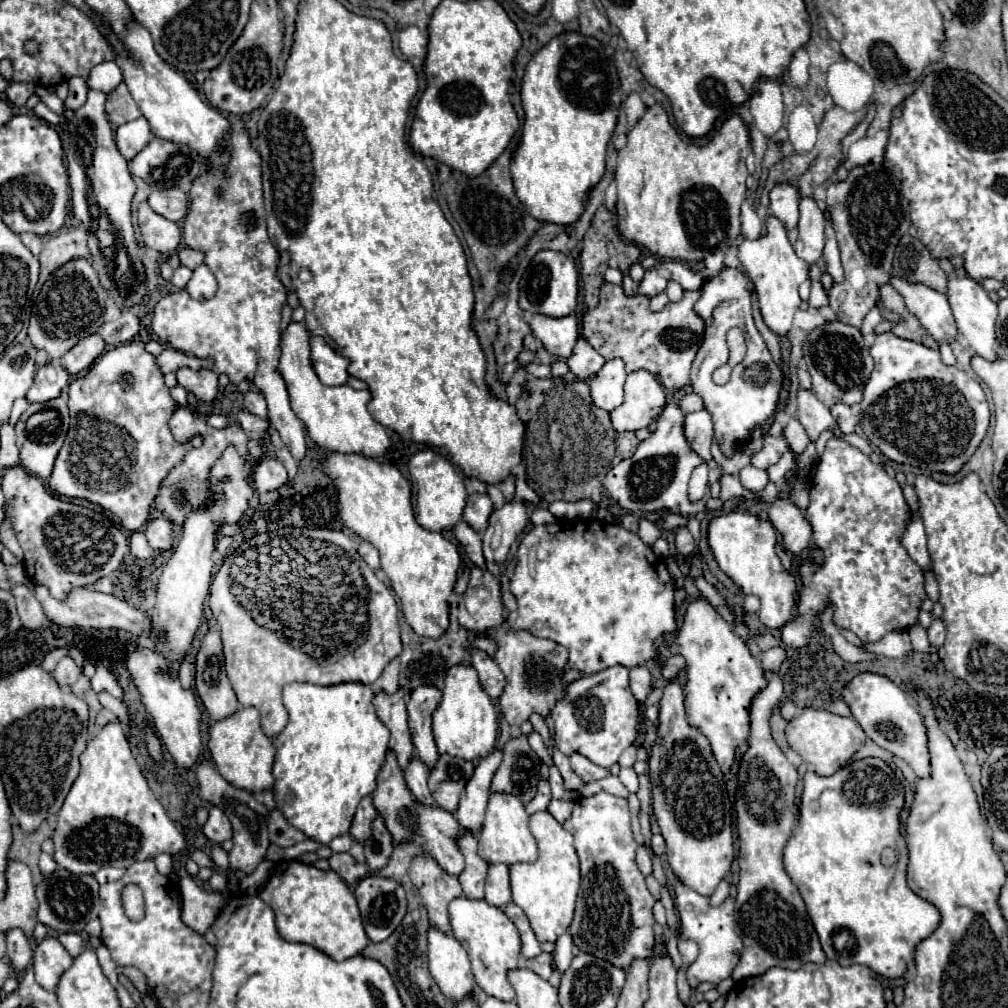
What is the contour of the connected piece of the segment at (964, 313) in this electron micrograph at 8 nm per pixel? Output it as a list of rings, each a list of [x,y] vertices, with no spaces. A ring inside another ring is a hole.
[[[950,277],[948,279],[948,291],[946,291],[948,303],[952,307],[958,333],[966,337],[970,349],[978,353],[984,359],[996,359],[994,353],[994,343],[996,343],[996,333],[994,333],[994,321],[996,321],[996,303],[988,297],[988,293],[982,289],[978,281],[972,277]]]

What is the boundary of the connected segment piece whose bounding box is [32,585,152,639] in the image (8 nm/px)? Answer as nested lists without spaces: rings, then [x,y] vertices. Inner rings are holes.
[[[32,587],[36,599],[40,601],[46,617],[50,621],[54,621],[56,625],[64,625],[64,627],[94,627],[94,629],[124,629],[130,631],[136,637],[144,637],[144,639],[152,639],[152,629],[150,629],[150,617],[128,605],[126,601],[114,597],[114,595],[104,595],[92,589],[76,589],[72,591],[72,595],[68,595],[66,601],[58,601],[54,599],[46,587]]]

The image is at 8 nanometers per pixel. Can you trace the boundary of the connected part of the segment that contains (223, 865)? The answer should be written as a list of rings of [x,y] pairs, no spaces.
[[[214,847],[210,857],[212,857],[212,861],[214,861],[214,865],[216,865],[218,869],[222,869],[222,871],[228,871],[228,867],[230,867],[230,861],[228,861],[228,853],[226,853],[224,849],[220,849],[220,847]]]

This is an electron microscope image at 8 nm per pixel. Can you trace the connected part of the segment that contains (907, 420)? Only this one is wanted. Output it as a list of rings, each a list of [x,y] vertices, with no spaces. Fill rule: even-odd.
[[[894,333],[876,335],[874,345],[870,347],[870,355],[874,357],[876,365],[864,387],[864,397],[860,403],[860,425],[864,435],[896,463],[908,463],[924,471],[956,473],[972,457],[988,431],[990,409],[980,383],[970,379],[964,371],[944,365],[938,351],[914,341],[900,339]]]

